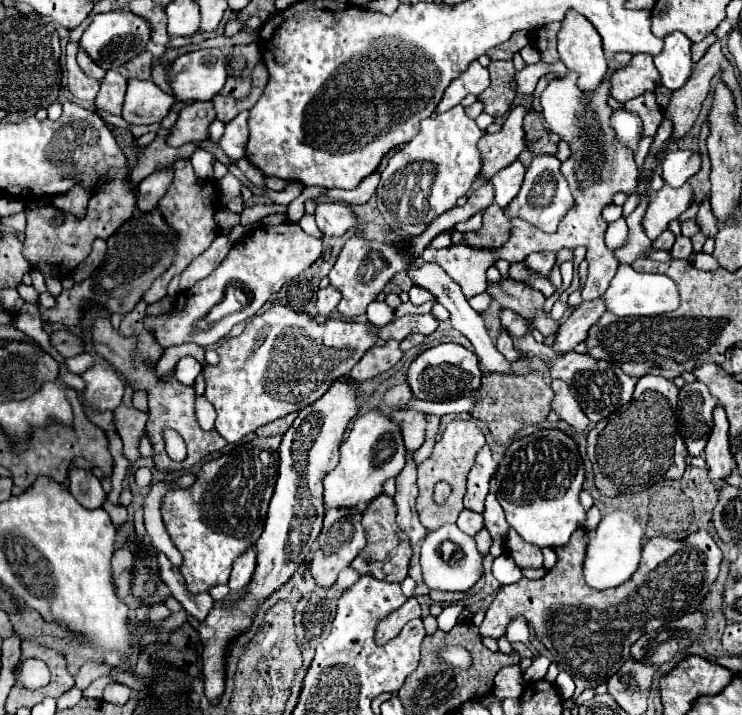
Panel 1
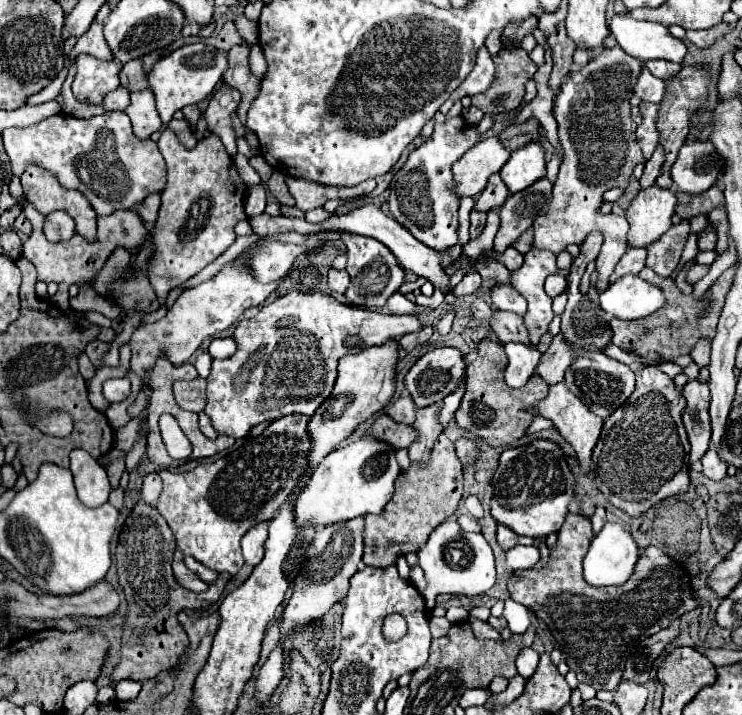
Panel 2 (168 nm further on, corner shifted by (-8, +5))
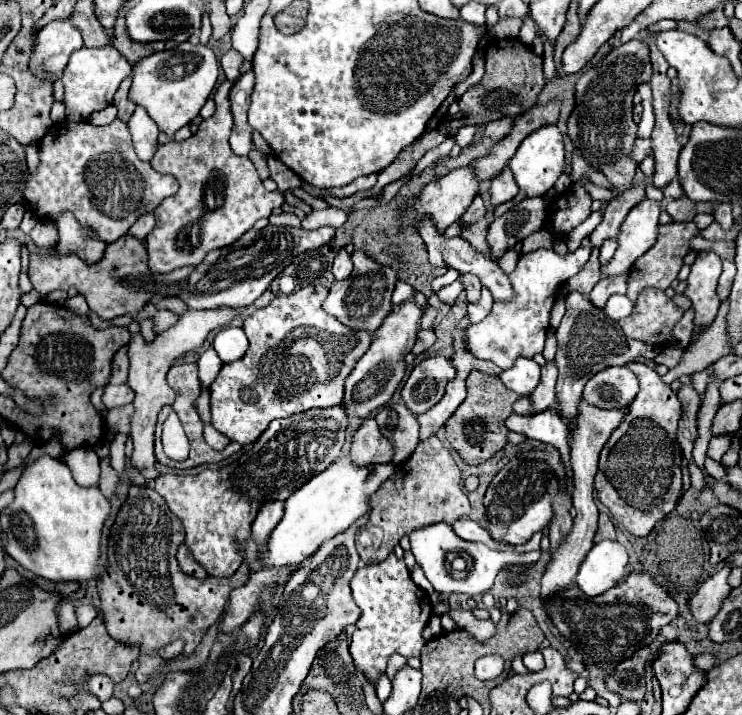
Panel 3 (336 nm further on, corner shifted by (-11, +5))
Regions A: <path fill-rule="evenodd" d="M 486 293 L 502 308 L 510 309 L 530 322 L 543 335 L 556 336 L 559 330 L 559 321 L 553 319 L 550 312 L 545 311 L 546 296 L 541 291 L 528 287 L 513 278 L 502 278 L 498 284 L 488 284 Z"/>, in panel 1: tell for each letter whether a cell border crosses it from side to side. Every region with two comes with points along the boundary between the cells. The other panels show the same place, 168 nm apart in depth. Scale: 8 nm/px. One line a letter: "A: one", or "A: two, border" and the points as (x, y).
A: one

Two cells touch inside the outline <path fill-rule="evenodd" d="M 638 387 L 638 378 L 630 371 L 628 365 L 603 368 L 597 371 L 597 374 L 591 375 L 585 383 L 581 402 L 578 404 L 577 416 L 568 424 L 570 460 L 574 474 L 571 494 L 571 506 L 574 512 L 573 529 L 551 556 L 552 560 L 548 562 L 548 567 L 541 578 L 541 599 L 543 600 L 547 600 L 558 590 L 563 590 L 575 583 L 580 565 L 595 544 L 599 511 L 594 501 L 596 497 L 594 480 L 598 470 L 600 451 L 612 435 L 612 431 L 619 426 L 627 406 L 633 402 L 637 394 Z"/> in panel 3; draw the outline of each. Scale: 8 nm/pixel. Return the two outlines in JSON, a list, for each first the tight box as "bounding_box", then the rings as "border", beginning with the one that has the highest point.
[{"bounding_box":[581,365,638,410],"border":[[[628,365],[609,366],[586,381],[581,399],[604,410],[626,409],[637,394],[638,378]]]},{"bounding_box":[541,399,626,600],"border":[[[581,399],[578,404],[577,416],[568,424],[570,460],[574,474],[571,494],[571,506],[573,507],[572,512],[574,512],[573,529],[566,540],[560,544],[558,550],[551,556],[552,560],[548,562],[548,567],[541,578],[541,599],[543,600],[547,600],[550,595],[555,594],[558,590],[563,590],[575,583],[580,565],[595,544],[594,538],[599,521],[599,511],[594,501],[596,497],[594,480],[598,470],[600,451],[612,435],[612,431],[619,426],[625,413],[626,409],[604,410],[591,406],[590,403]]]}]

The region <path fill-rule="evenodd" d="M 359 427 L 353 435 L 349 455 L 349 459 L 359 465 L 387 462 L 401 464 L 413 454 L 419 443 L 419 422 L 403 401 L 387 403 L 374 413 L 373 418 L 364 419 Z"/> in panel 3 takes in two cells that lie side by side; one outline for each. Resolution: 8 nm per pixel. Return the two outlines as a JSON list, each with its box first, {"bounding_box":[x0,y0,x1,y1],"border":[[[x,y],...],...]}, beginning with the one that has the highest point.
[{"bounding_box":[374,401,419,464],"border":[[[403,401],[395,402],[395,404],[387,403],[374,413],[374,417],[380,430],[388,440],[391,440],[395,453],[393,457],[394,464],[401,464],[413,454],[419,443],[419,422],[416,415],[407,408]]]},{"bounding_box":[349,417,395,465],"border":[[[375,417],[364,419],[355,431],[349,459],[359,465],[393,462],[395,448],[382,434]]]}]

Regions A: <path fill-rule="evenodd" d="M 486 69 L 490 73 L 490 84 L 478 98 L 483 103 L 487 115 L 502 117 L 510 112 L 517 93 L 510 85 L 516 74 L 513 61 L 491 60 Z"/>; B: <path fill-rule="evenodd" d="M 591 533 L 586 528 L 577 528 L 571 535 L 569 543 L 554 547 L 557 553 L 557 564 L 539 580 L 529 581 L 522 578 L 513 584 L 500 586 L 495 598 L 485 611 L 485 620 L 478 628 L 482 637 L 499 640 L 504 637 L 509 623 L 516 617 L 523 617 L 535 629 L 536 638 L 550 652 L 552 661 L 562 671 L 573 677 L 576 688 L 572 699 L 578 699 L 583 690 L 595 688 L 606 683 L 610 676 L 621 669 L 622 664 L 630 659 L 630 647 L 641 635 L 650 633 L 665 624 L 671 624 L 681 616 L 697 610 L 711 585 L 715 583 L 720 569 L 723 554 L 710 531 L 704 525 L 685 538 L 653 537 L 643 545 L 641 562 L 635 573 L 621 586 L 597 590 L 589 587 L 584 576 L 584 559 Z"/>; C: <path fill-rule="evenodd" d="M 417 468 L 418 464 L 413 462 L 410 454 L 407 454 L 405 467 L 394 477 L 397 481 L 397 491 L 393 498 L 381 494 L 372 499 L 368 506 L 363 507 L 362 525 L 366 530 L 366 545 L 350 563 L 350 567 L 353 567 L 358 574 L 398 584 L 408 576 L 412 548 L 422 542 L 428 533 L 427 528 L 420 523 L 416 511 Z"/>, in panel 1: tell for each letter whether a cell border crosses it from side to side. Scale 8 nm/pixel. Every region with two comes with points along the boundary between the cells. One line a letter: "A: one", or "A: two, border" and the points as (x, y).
A: one
B: one
C: two, border (393, 498), (396, 509), (396, 525), (406, 536), (408, 543), (412, 547)

